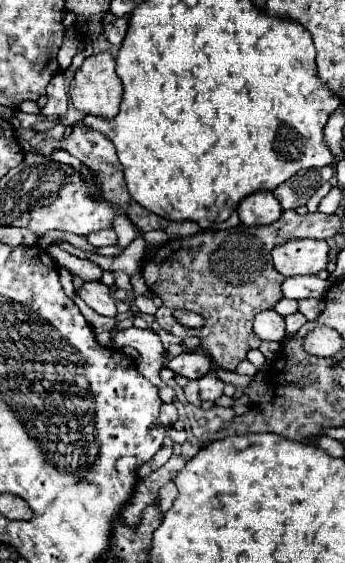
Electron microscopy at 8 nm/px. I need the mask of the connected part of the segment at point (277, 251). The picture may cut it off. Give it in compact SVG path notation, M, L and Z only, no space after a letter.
M288 239L274 247L274 267L284 277L316 275L326 269L328 249L324 239Z

